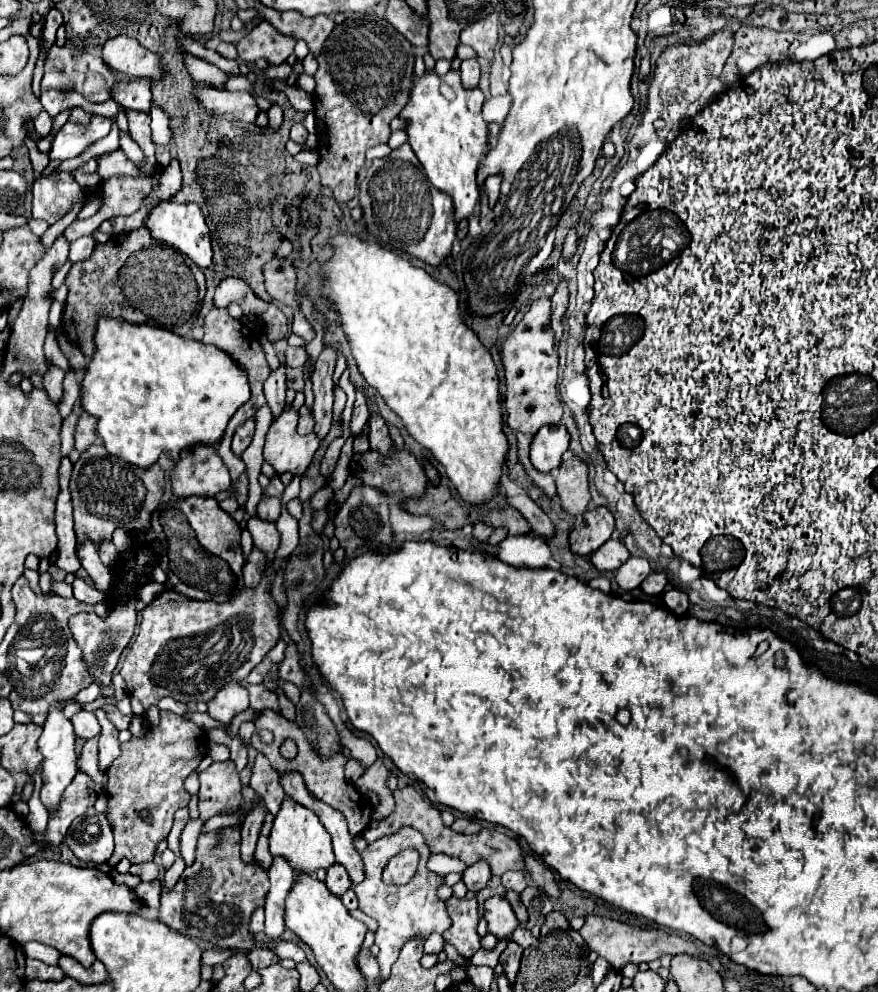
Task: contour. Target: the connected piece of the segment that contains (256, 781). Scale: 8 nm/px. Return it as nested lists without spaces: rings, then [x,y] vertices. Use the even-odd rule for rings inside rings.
[[[266,756],[256,758],[252,768],[252,780],[250,786],[256,790],[256,794],[264,800],[264,806],[270,814],[278,814],[282,800],[286,798],[282,786],[280,786],[280,774],[270,766]]]

